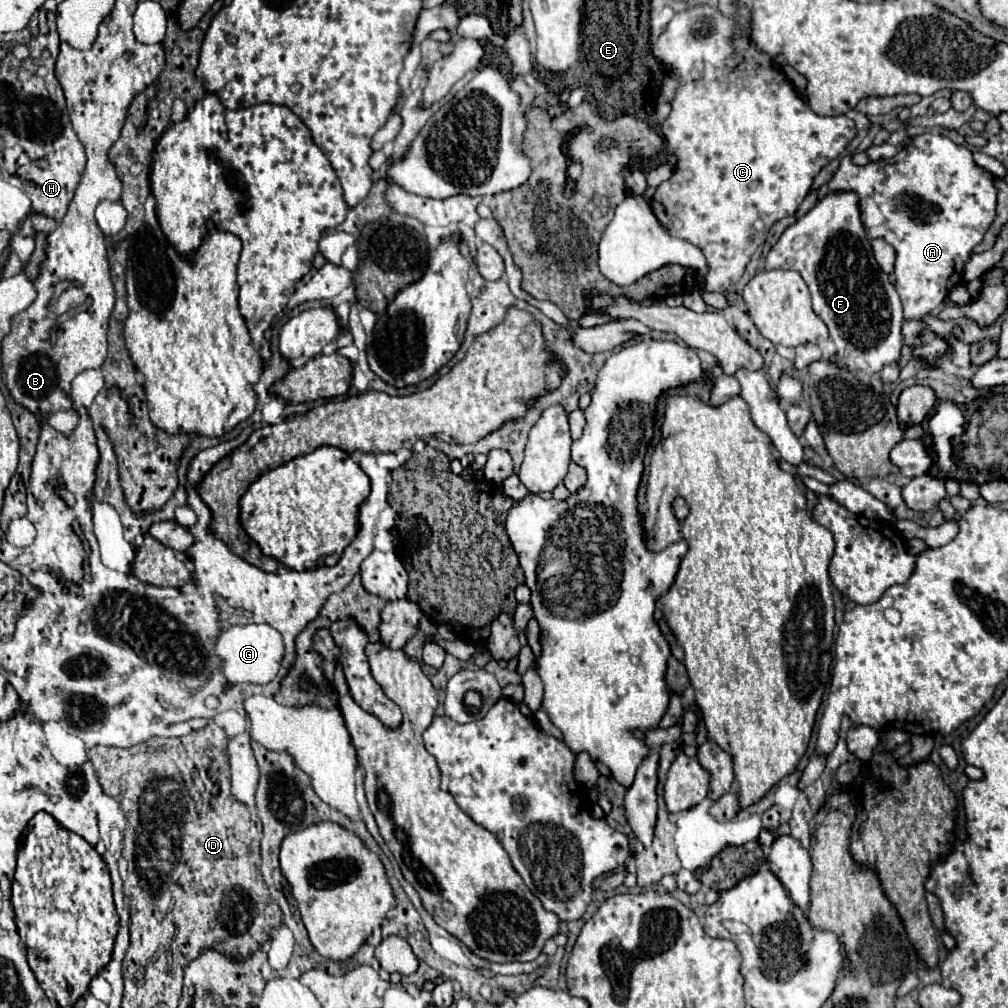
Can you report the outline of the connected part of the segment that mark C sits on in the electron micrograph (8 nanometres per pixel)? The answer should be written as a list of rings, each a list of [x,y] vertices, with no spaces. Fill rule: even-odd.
[[[707,5],[693,7],[677,13],[651,49],[661,63],[673,67],[675,77],[683,83],[671,101],[669,117],[661,125],[665,137],[677,131],[683,133],[683,169],[675,169],[671,179],[657,187],[649,203],[655,217],[673,237],[685,239],[703,251],[709,265],[705,291],[723,293],[743,277],[745,265],[755,249],[765,243],[771,225],[797,211],[815,175],[847,147],[857,131],[855,123],[845,115],[823,117],[813,113],[773,57],[757,51],[749,37],[733,39],[733,23],[747,21],[749,17],[747,9],[725,17]],[[697,21],[707,21],[707,35],[695,35]]]

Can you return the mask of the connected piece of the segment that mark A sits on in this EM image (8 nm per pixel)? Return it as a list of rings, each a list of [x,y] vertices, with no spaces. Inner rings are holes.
[[[923,133],[913,137],[895,157],[889,161],[871,161],[865,167],[859,167],[851,157],[843,157],[839,169],[827,183],[829,191],[855,191],[861,197],[873,197],[885,215],[885,223],[873,229],[867,229],[869,239],[885,239],[897,253],[895,259],[895,289],[901,297],[905,319],[919,319],[943,305],[947,293],[961,281],[963,267],[969,261],[973,247],[981,243],[983,235],[997,217],[997,187],[995,175],[979,167],[971,151],[963,145],[953,143],[949,137]]]

